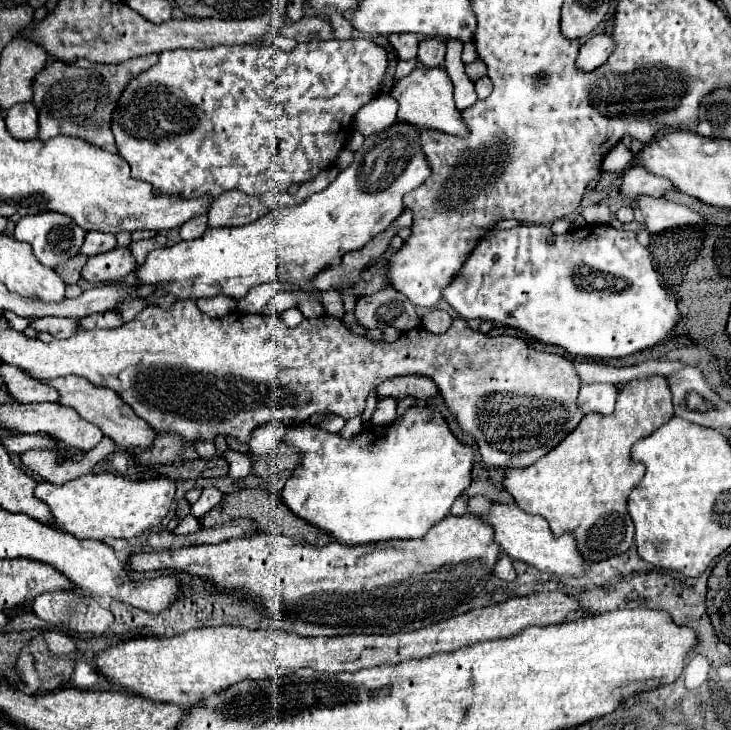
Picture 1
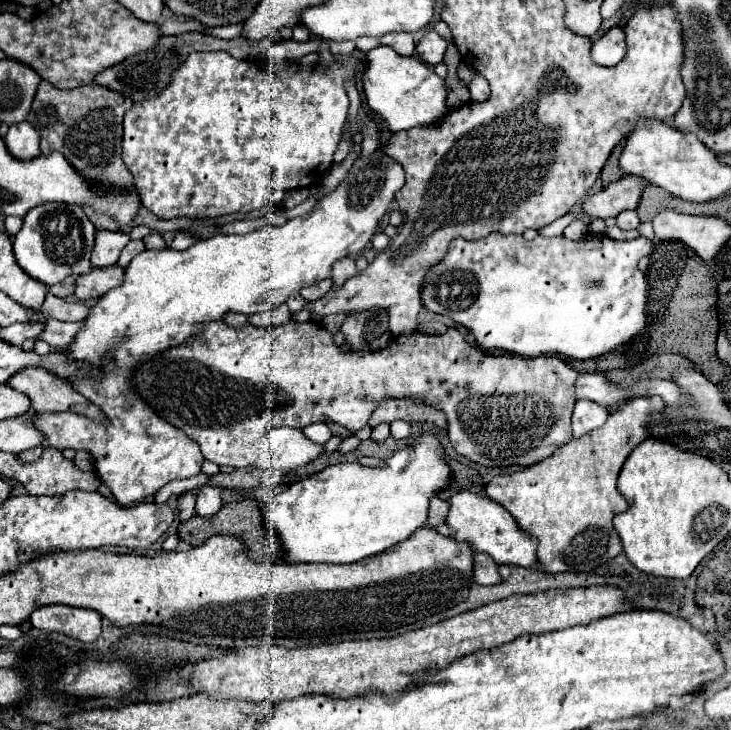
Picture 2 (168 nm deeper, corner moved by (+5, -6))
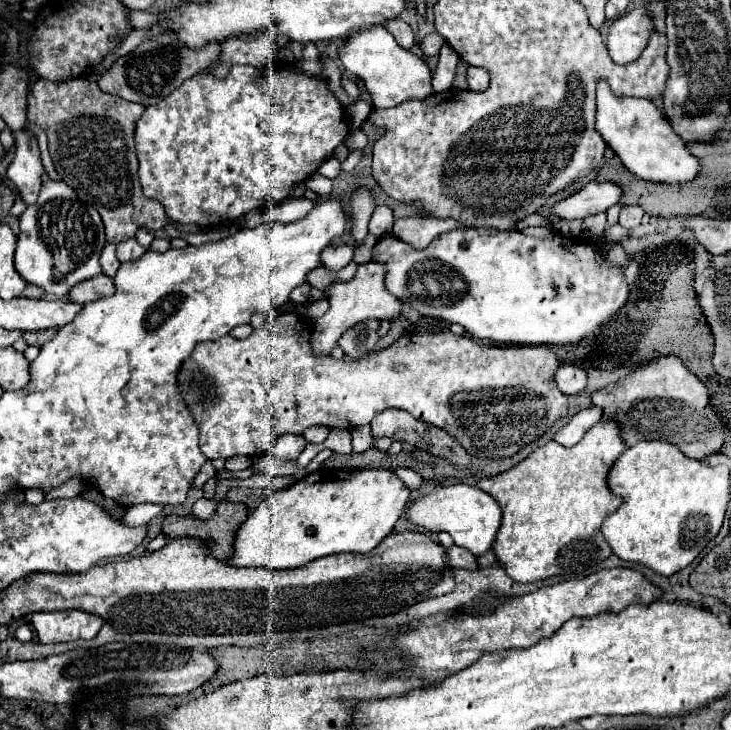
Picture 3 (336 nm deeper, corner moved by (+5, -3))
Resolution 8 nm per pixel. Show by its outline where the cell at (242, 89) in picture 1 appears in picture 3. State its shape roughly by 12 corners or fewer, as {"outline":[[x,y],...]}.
{"outline":[[233,65],[135,125],[175,223],[283,201],[349,135],[321,77]]}

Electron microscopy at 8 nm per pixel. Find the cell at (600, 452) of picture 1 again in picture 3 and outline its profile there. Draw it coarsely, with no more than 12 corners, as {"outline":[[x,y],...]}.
{"outline":[[599,421],[481,479],[503,511],[493,553],[513,581],[579,573],[625,443]]}

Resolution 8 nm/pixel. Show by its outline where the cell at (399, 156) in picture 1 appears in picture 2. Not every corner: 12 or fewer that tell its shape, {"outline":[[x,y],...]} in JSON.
{"outline":[[353,162],[309,214],[145,250],[67,348],[105,412],[35,414],[119,504],[205,460],[131,394],[137,362],[363,252],[403,166]]}

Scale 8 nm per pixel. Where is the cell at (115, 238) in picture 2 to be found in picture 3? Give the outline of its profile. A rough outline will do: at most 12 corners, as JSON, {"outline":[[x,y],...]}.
{"outline":[[107,245],[101,253],[101,267],[107,277],[115,277],[119,259],[115,245]]}

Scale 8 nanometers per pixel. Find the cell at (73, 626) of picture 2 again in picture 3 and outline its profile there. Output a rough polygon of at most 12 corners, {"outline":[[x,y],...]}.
{"outline":[[85,611],[33,613],[41,643],[93,639],[103,619]]}

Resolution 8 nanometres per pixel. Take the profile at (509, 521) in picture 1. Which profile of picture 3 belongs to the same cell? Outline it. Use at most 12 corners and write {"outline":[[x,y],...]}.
{"outline":[[469,485],[409,503],[407,519],[483,555],[501,507]]}

